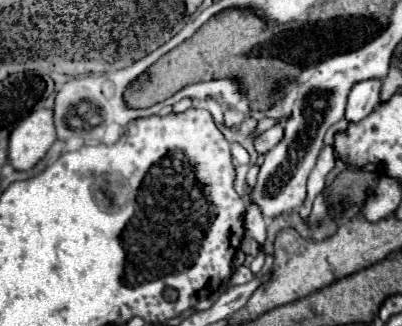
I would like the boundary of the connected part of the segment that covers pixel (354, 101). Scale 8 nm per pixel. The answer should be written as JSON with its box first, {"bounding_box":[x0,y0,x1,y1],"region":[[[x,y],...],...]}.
{"bounding_box":[345,80,381,122],"region":[[[365,80],[353,86],[347,100],[345,120],[361,122],[365,116],[369,116],[379,102],[379,90],[381,90],[381,80]]]}

